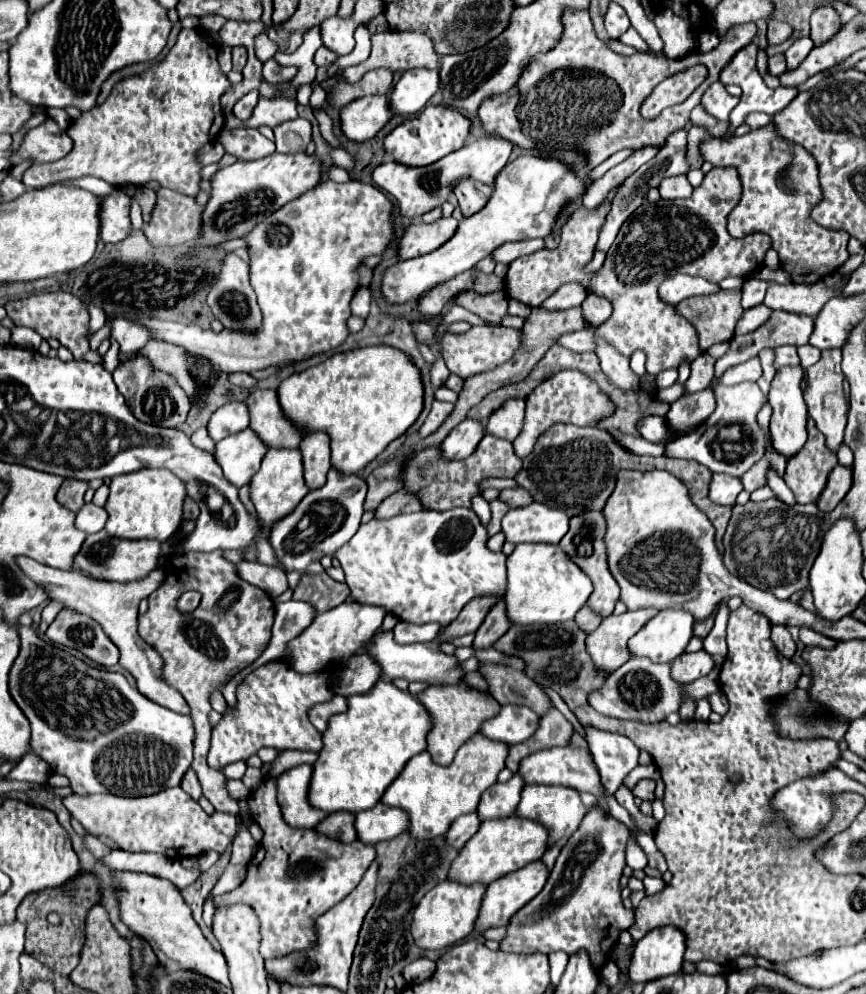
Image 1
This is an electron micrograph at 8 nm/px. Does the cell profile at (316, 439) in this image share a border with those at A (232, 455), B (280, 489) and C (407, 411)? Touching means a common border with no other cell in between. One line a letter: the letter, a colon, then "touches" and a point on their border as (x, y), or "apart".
A: apart
B: touches (303, 469)
C: touches (329, 442)

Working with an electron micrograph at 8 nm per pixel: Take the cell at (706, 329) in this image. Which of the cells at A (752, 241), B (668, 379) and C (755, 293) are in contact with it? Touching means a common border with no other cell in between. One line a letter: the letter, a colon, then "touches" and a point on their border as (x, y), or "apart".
A: touches (691, 326)
B: apart
C: touches (741, 299)

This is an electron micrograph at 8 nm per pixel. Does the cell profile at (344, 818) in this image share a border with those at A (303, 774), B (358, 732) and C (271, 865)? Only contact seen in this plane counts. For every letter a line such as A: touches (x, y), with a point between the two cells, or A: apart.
A: touches (322, 821)
B: touches (343, 810)
C: touches (334, 838)

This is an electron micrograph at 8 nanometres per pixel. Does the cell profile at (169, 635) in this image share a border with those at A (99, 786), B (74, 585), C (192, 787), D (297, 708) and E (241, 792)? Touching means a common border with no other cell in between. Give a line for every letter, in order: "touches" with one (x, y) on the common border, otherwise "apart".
A: touches (194, 739)
B: touches (162, 666)
C: touches (198, 779)
D: touches (207, 753)
E: touches (229, 793)

